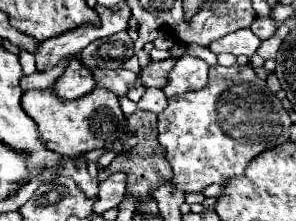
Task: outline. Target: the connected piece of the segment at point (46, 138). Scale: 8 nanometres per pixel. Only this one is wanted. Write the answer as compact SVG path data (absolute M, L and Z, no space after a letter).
M100 87L88 93L88 97L80 97L76 101L64 101L60 97L54 97L50 89L26 91L22 95L22 109L36 123L44 145L62 157L78 157L92 149L108 147L114 139L122 135L126 121L118 97L112 91Z

